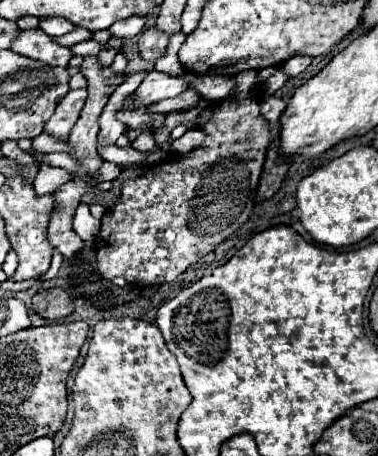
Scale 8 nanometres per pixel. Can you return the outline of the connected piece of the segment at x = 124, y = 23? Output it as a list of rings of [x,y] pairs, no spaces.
[[[131,16],[127,20],[119,20],[115,22],[109,30],[111,36],[123,36],[123,38],[133,38],[137,36],[145,26],[145,16]]]

